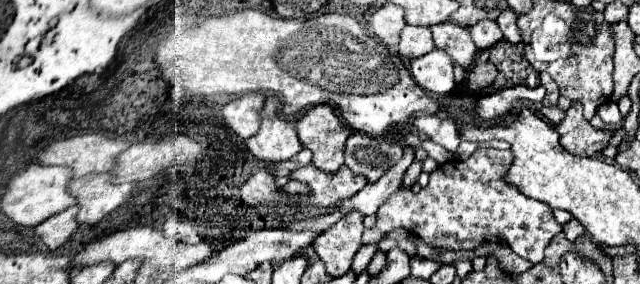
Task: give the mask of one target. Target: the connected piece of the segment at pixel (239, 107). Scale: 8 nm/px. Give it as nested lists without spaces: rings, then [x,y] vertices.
[[[244,94],[244,96],[228,102],[222,108],[226,128],[234,130],[244,140],[250,138],[252,134],[256,134],[258,128],[256,128],[256,122],[252,122],[252,114],[250,114],[250,108],[254,104],[248,104],[248,102],[262,102],[262,106],[264,106],[264,100],[266,100],[264,94]]]

